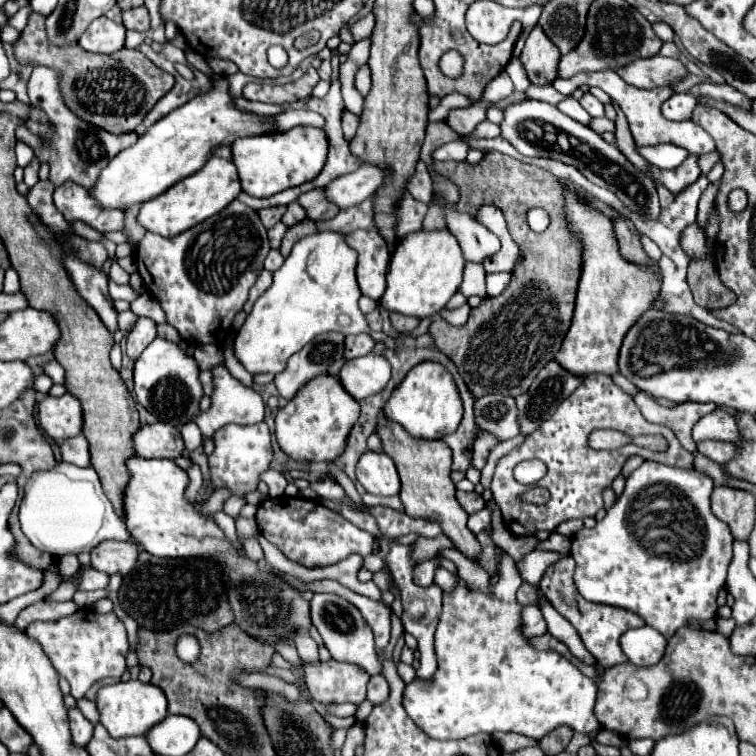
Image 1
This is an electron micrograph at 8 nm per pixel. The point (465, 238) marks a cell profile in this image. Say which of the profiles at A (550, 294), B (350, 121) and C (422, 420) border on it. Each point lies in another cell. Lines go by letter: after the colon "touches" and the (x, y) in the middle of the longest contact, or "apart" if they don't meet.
A: touches (463, 211)
B: apart
C: apart

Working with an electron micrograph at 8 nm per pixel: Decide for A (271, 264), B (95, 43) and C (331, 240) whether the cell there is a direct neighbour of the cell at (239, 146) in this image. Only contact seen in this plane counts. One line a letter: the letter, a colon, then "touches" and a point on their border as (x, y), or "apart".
A: apart
B: apart
C: apart

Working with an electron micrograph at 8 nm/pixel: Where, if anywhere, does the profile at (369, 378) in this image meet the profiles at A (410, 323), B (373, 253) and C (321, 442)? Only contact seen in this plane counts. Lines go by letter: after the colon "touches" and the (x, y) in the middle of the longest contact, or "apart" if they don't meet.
A: apart
B: apart
C: touches (346, 391)

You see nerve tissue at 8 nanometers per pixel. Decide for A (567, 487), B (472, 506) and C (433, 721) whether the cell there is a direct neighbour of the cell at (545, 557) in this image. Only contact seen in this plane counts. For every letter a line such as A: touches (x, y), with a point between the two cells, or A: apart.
A: apart
B: apart
C: touches (518, 572)

